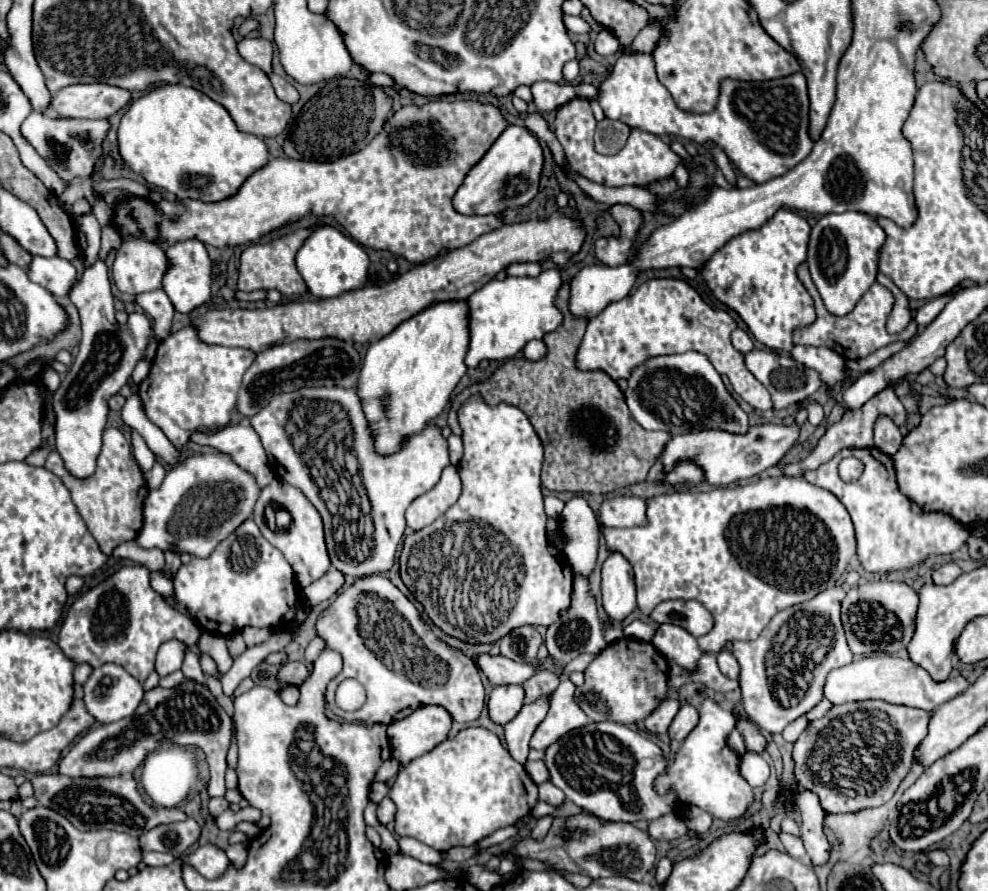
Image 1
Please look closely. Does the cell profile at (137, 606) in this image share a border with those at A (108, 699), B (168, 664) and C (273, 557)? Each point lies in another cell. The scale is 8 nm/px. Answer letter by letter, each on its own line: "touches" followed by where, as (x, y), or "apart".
A: touches (122, 668)
B: touches (168, 640)
C: touches (184, 614)

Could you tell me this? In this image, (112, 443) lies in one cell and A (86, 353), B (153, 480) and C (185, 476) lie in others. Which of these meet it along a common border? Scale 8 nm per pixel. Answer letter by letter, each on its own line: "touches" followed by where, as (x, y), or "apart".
A: touches (95, 462)
B: touches (145, 480)
C: touches (142, 514)

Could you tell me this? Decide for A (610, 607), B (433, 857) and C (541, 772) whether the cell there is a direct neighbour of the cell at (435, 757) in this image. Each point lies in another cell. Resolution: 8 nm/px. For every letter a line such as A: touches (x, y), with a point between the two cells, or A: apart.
A: apart
B: touches (421, 842)
C: touches (528, 775)

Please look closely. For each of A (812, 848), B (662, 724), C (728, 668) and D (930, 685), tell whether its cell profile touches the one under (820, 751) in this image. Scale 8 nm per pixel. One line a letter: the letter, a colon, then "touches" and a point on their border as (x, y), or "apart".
A: touches (818, 798)
B: apart
C: apart
D: touches (886, 702)

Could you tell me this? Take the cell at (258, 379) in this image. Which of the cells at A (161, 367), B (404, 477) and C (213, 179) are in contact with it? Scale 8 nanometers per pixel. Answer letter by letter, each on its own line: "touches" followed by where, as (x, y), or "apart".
A: touches (241, 381)
B: touches (300, 388)
C: apart

